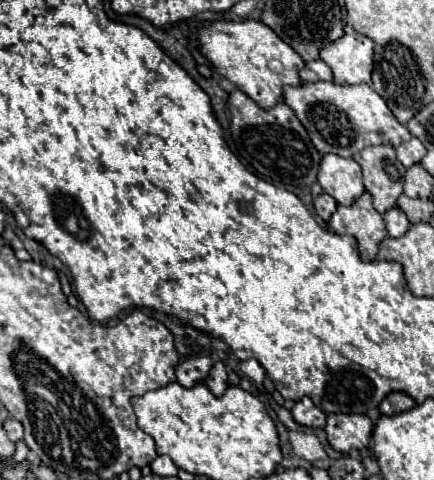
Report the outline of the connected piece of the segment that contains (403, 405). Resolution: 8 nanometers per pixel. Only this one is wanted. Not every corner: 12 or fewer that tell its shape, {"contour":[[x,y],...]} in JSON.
{"contour":[[391,392],[379,406],[381,414],[397,414],[415,406],[405,392]]}

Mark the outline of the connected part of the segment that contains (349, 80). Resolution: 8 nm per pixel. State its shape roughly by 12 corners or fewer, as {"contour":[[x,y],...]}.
{"contour":[[347,31],[319,58],[341,86],[369,84],[373,40]]}

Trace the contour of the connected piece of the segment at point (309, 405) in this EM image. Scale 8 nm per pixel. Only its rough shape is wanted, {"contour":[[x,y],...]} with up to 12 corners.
{"contour":[[307,396],[295,402],[293,420],[323,428],[327,418]]}

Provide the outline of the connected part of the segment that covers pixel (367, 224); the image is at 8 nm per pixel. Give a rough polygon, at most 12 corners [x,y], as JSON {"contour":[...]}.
{"contour":[[369,192],[339,204],[327,226],[355,236],[365,262],[377,258],[387,236]]}

